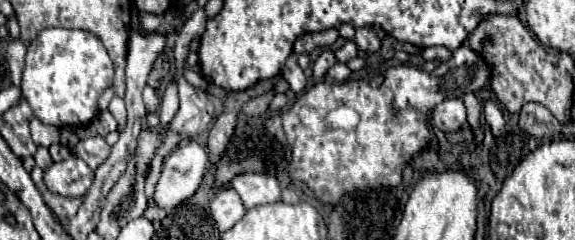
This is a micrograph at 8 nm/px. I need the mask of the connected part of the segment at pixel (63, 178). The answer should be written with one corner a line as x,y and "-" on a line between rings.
69,157
65,161
53,163
43,177
47,189
63,197
85,195
93,179
95,179
95,171
87,167
87,163
79,157

